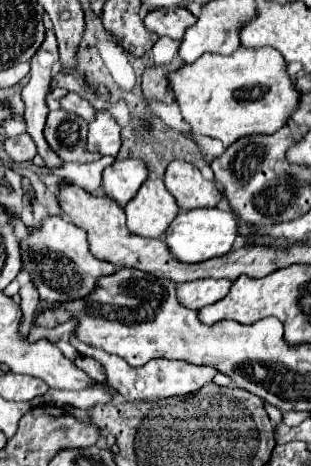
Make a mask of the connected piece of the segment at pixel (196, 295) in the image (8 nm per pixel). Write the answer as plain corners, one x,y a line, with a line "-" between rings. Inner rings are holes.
197,279
191,283
177,285
177,299
187,309
201,309
227,295
231,281
227,279

